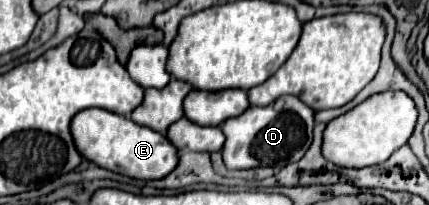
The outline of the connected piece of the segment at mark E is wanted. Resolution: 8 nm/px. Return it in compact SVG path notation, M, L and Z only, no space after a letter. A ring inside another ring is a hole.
M87 108L75 116L71 122L71 134L75 134L75 144L79 152L95 162L101 168L139 178L139 180L157 180L171 174L179 164L177 148L171 144L167 134L155 132L147 126L135 124L127 116L113 114L103 108Z

